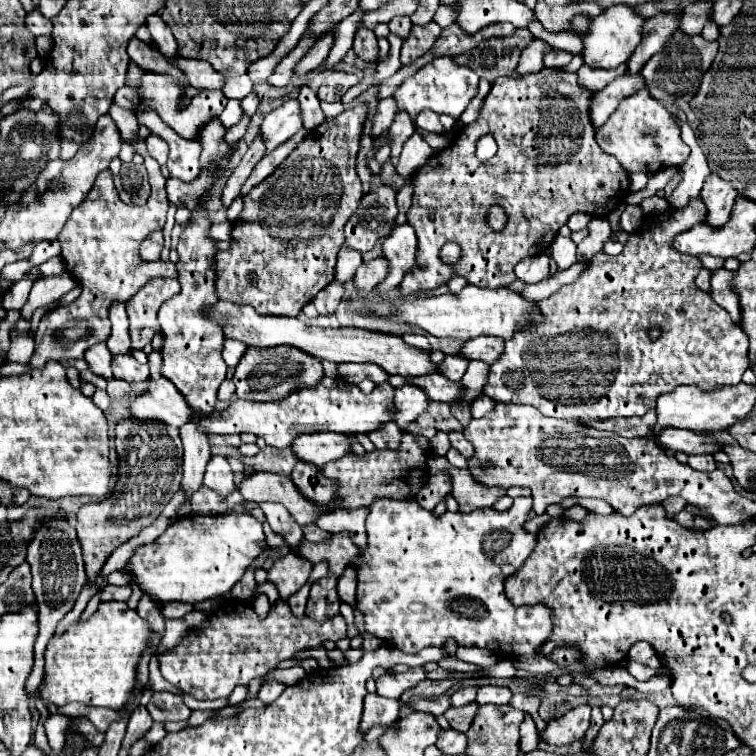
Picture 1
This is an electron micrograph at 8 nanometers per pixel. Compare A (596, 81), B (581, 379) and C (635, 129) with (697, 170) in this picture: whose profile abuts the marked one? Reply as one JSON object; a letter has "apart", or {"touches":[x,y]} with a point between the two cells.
{"A":"apart","B":{"touches":[686,203]},"C":{"touches":[681,138]}}

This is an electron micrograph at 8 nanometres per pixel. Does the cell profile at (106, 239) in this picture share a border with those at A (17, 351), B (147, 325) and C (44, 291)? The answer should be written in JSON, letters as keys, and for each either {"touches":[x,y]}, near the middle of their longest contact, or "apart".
{"A":{"touches":[33,350]},"B":{"touches":[146,283]},"C":{"touches":[73,275]}}

